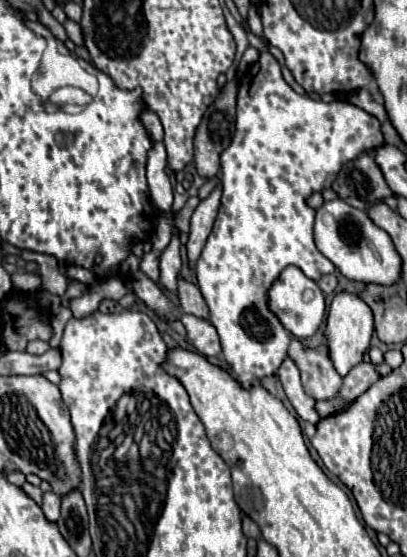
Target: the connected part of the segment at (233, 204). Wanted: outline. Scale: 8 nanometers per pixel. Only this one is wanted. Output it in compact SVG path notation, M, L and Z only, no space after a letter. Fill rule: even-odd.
M263 52L261 58L251 64L249 72L243 76L237 94L235 136L231 140L231 146L221 156L223 196L219 214L195 266L199 290L211 312L211 324L217 328L217 334L221 338L223 358L227 360L231 372L235 374L235 380L243 388L261 384L263 378L277 374L279 366L287 358L291 334L285 332L281 322L267 308L269 284L285 266L301 268L303 274L315 282L321 276L335 272L333 262L327 260L313 242L315 210L305 204L307 196L329 188L345 162L355 160L359 154L369 152L383 142L385 140L379 130L379 120L365 110L349 102L327 104L297 94L283 80L281 66L269 52Z

